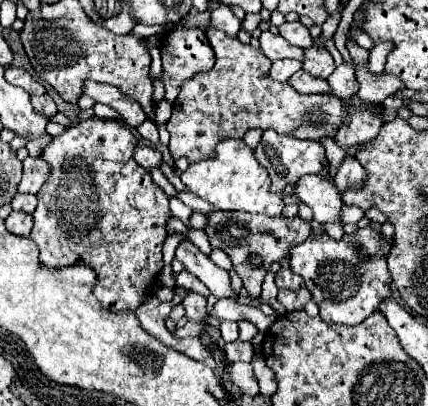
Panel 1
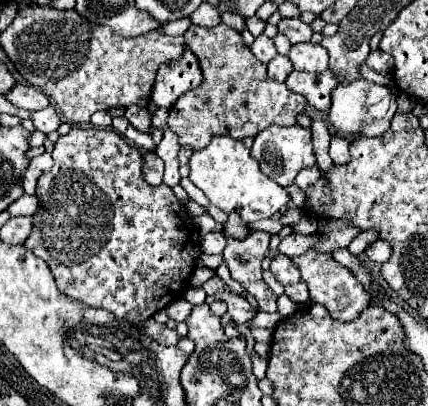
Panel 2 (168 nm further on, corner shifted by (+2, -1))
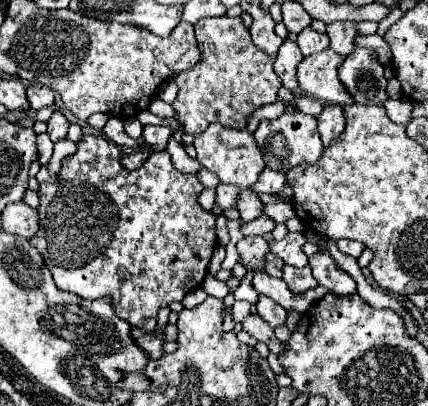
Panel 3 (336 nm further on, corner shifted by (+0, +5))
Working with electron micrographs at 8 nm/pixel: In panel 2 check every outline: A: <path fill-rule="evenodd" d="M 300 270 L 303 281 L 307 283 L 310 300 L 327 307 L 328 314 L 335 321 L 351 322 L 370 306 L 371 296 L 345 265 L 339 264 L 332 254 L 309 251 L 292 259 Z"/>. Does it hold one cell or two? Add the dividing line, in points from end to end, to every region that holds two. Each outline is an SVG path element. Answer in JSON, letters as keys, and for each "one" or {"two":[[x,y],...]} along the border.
{"A":"one"}

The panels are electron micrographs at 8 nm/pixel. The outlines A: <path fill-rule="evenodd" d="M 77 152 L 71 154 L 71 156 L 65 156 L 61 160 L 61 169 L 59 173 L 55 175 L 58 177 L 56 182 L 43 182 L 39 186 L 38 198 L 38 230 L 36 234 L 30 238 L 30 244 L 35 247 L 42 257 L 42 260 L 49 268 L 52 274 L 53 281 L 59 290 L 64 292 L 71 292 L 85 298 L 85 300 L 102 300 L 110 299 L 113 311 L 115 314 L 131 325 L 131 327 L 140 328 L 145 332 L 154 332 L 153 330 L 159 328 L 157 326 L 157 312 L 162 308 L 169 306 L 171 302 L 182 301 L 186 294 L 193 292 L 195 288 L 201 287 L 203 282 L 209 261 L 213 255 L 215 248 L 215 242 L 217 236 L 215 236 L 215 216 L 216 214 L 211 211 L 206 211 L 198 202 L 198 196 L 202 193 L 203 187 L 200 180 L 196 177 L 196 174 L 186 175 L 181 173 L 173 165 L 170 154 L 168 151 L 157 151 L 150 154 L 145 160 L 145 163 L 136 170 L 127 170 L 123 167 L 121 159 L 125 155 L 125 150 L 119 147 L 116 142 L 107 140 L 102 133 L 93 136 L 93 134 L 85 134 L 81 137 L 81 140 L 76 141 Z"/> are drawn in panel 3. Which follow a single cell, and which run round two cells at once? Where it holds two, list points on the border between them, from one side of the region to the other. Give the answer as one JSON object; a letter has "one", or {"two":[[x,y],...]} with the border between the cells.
{"A":"one"}

